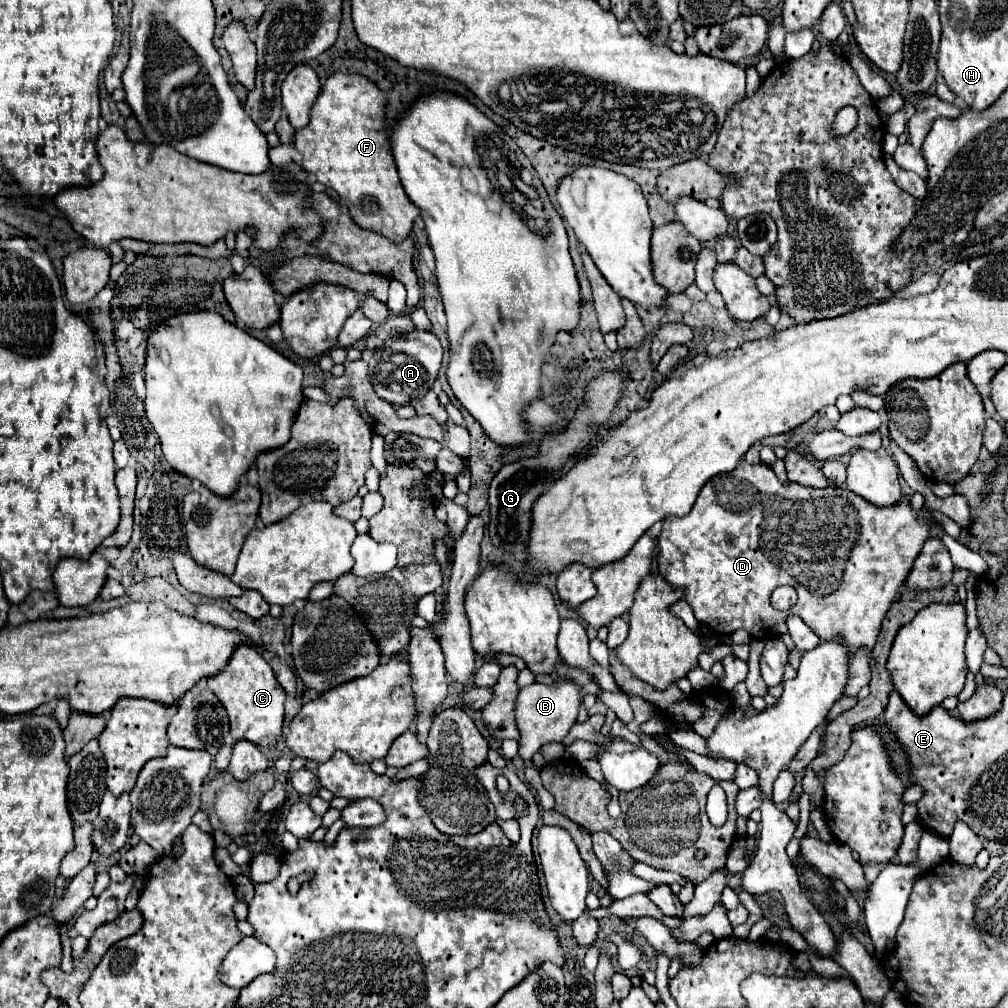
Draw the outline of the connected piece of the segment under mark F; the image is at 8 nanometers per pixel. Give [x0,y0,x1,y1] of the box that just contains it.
[295,73,419,243]

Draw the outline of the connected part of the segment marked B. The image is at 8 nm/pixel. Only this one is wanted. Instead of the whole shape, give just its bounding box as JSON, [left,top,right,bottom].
[515,681,581,759]

